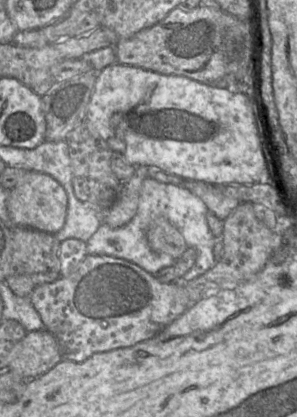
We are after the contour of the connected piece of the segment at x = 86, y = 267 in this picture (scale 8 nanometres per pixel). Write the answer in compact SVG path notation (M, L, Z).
M87 254L68 276L34 289L30 300L39 313L45 330L57 339L62 360L84 362L93 354L134 346L159 334L189 307L182 282L161 283L154 274L126 259L109 255Z

